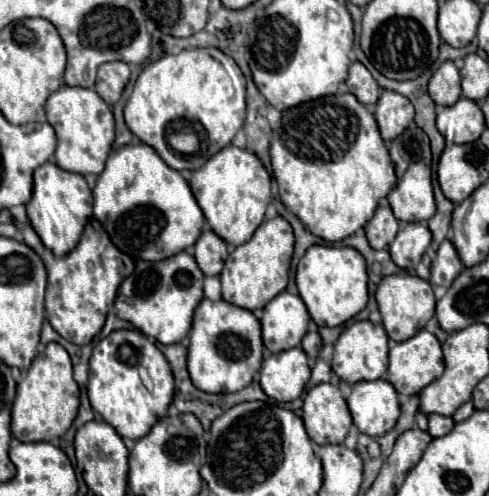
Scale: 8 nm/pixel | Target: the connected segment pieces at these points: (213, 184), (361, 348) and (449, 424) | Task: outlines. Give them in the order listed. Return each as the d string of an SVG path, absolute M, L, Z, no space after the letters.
M227 146L209 158L209 162L193 172L189 186L211 230L231 246L241 246L253 236L257 226L263 222L265 208L271 200L269 172L253 152L237 146Z
M361 320L361 322L355 322L351 326L347 326L339 340L335 342L335 354L333 354L333 372L343 380L347 382L349 386L357 384L357 382L363 382L363 380L379 380L383 378L383 374L387 372L387 332L383 328L383 324L373 324L369 320Z
M429 414L429 434L431 438L441 438L445 434L449 434L453 430L455 422L447 416L439 416L439 414Z

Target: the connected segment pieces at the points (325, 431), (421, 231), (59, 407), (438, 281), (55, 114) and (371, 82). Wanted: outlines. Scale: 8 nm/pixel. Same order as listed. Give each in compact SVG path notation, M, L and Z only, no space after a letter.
M317 384L307 392L303 422L309 438L317 444L341 444L353 424L347 402L333 384Z
M419 222L401 224L395 240L389 244L391 260L399 268L413 272L415 266L421 262L421 256L427 250L429 242L431 242L431 232L427 226Z
M55 342L47 344L45 352L33 358L25 380L17 386L17 396L11 410L11 432L21 442L43 442L61 438L79 410L79 386L73 380L71 358L67 350Z
M443 240L439 250L437 250L437 256L431 264L431 278L429 282L433 286L445 286L449 288L453 278L457 278L457 274L463 270L463 264L459 262L459 256L451 244L451 240Z
M61 86L47 98L47 122L57 132L55 164L77 174L101 174L113 144L113 114L95 90Z
M353 62L349 66L349 78L346 80L349 92L357 96L357 100L365 106L371 106L379 98L379 84L371 76L371 72L361 64Z

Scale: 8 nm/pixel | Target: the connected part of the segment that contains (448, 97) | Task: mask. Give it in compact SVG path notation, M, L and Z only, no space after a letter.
M447 60L443 62L429 80L429 96L439 106L453 106L461 98L461 84L459 84L459 70L457 66Z

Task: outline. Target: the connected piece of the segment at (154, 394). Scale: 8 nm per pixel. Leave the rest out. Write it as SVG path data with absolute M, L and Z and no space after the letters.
M115 330L107 338L99 340L99 344L93 348L89 366L89 402L93 410L117 430L119 436L139 440L153 428L157 420L167 416L169 404L173 400L173 374L159 348L147 342L139 330Z

